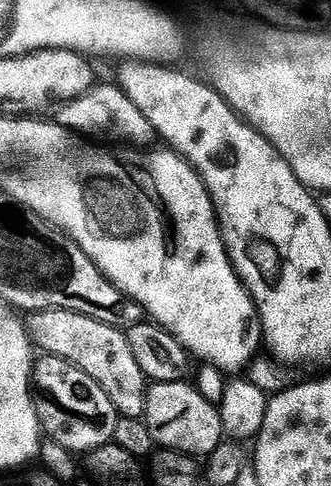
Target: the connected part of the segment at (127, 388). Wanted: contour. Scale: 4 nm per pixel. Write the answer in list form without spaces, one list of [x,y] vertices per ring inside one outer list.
[[[38,311],[31,319],[30,331],[35,336],[35,346],[39,350],[41,347],[41,352],[62,357],[94,377],[94,381],[106,389],[106,397],[114,401],[117,412],[123,418],[139,419],[143,416],[148,405],[150,380],[144,374],[142,365],[138,365],[138,357],[134,355],[128,336],[121,328],[73,311]]]

